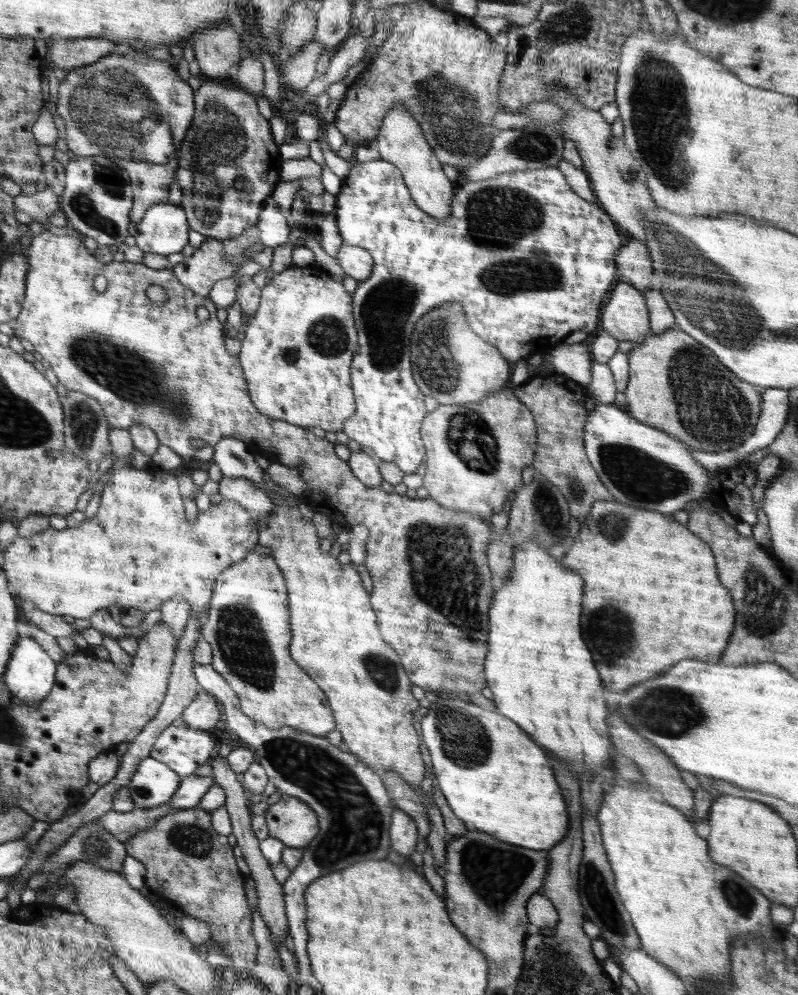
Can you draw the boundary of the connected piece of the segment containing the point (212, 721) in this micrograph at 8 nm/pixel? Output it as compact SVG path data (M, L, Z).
M203 690L184 709L180 719L186 723L187 728L209 732L222 717L221 707L215 696Z

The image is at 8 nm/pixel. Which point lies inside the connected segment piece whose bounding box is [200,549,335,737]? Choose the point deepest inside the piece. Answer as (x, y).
(247, 628)

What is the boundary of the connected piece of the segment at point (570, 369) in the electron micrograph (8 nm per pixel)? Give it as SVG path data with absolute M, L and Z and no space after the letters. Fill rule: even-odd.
M562 343L544 355L544 359L550 361L554 373L566 375L574 382L585 388L591 381L591 352L584 343L573 343L568 345Z

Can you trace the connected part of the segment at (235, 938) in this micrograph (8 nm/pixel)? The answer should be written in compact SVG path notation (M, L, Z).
M194 807L186 810L170 812L166 816L160 818L160 820L157 820L154 826L149 826L149 828L145 828L144 830L136 833L132 838L129 838L126 842L124 842L124 845L127 850L127 854L142 862L144 867L146 867L145 884L154 892L158 893L167 904L175 904L179 909L183 910L186 915L190 915L191 917L205 922L208 925L208 928L210 928L210 932L212 934L211 939L224 944L224 947L219 948L219 950L220 952L225 953L230 960L232 960L233 967L248 969L252 968L256 964L257 942L253 935L252 912L248 906L246 893L244 892L245 876L243 876L238 870L236 859L234 858L232 851L233 846L228 843L227 836L220 835L213 829L211 813L209 811Z

